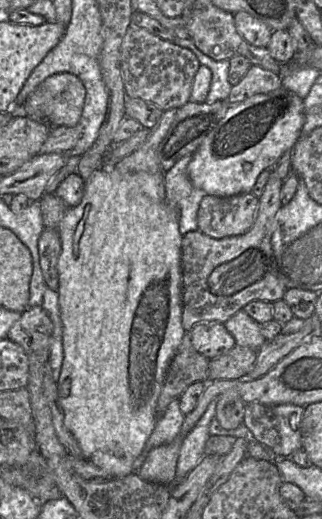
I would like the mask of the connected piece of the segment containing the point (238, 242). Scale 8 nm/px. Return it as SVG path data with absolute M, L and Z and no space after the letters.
M270 177L262 195L253 226L244 234L216 239L199 230L189 231L182 238L182 326L186 332L204 321L217 321L224 324L231 316L250 303L261 300L274 303L283 299L285 286L277 276L271 238L276 228L276 214L282 206L280 191L283 181Z

